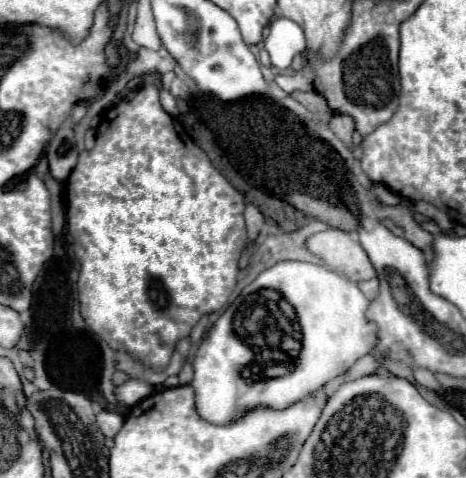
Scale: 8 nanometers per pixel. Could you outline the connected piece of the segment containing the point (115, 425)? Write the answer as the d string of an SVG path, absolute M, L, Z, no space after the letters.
M102 410L102 412L96 414L96 422L98 422L98 428L102 430L104 436L114 438L118 434L118 430L122 428L122 424L124 424L124 416L118 414L118 412Z

